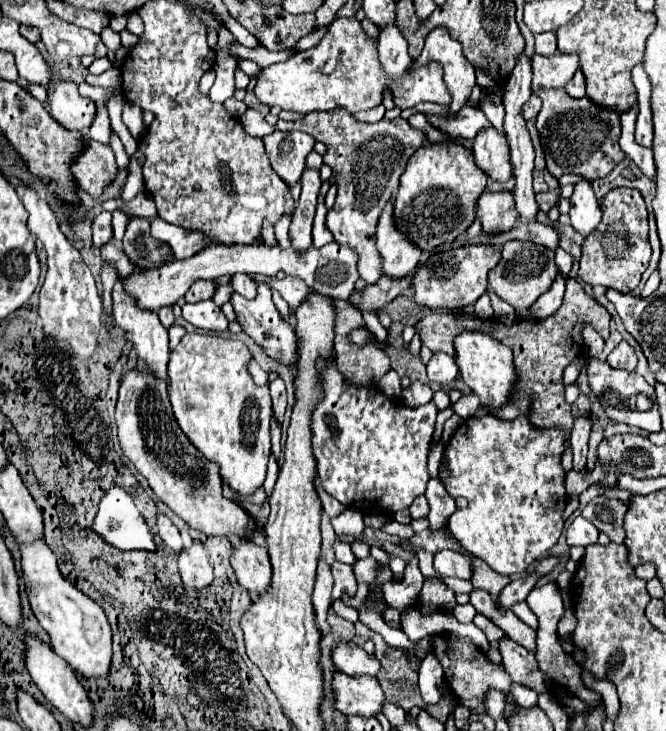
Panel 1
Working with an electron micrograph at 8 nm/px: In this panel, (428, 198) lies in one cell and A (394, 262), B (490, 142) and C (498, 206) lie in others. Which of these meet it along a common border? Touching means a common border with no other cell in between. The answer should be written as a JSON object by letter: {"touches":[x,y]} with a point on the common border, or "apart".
{"A":{"touches":[401,232]},"B":{"touches":[477,165]},"C":{"touches":[476,204]}}

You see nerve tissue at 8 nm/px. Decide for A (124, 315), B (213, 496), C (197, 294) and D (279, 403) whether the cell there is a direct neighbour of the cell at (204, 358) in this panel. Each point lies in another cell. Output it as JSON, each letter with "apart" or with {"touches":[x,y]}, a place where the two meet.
{"A":{"touches":[167,367]},"B":{"touches":[189,438]},"C":"apart","D":{"touches":[271,400]}}

